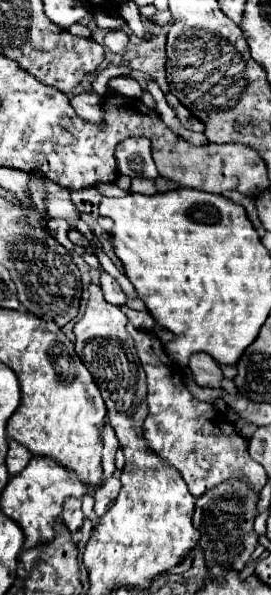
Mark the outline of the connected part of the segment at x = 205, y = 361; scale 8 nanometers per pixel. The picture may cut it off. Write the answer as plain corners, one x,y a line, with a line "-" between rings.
195,353
189,359
189,369
197,381
197,385
201,387
221,387
223,381
223,373
219,363
209,355
209,353

